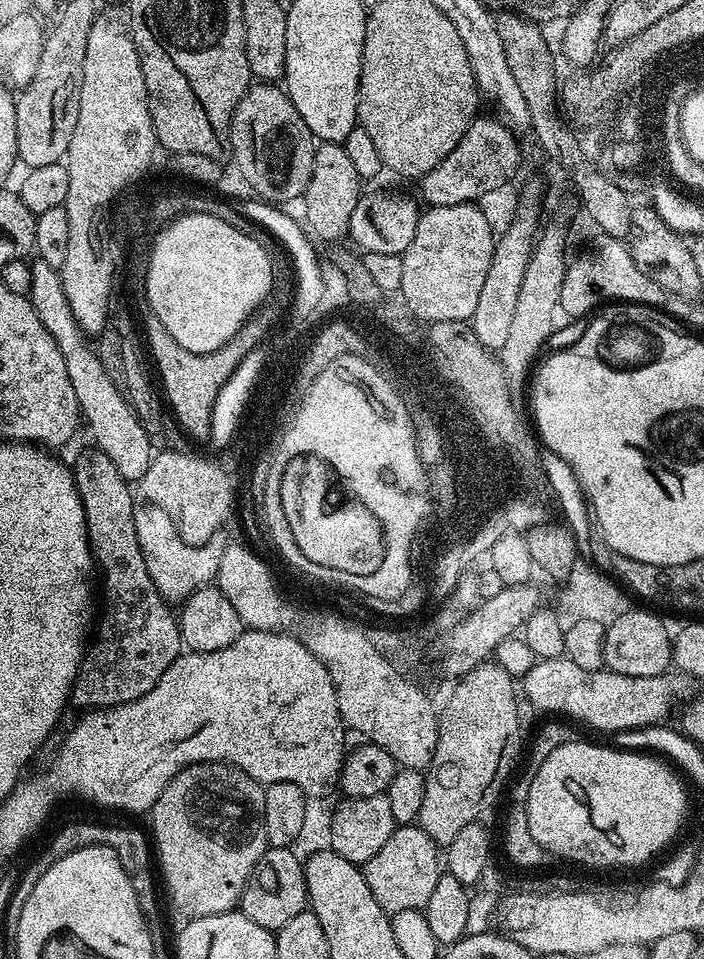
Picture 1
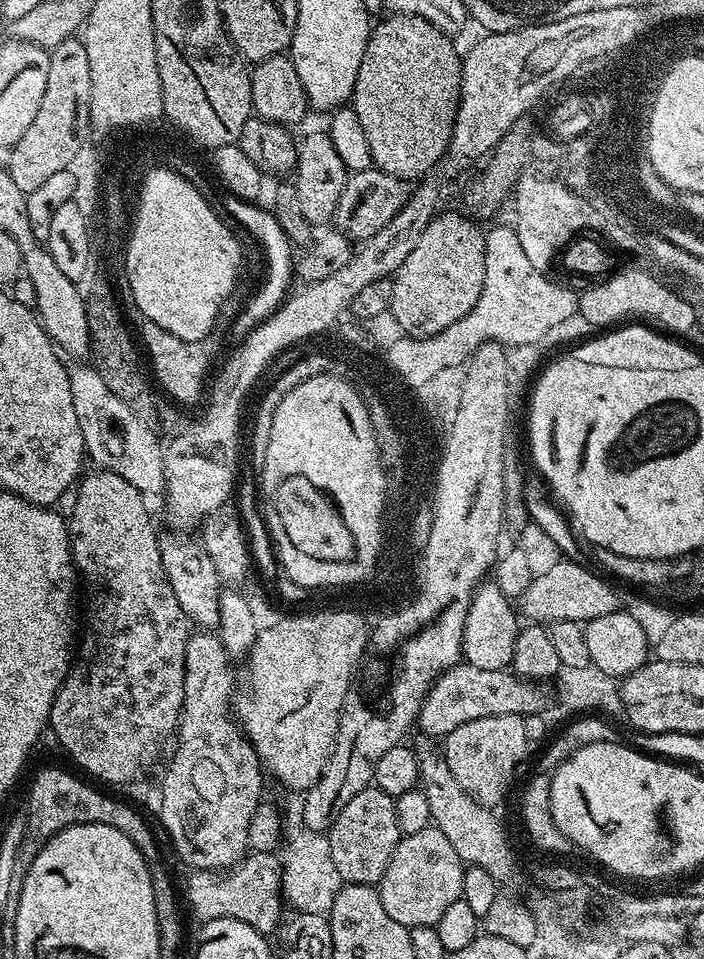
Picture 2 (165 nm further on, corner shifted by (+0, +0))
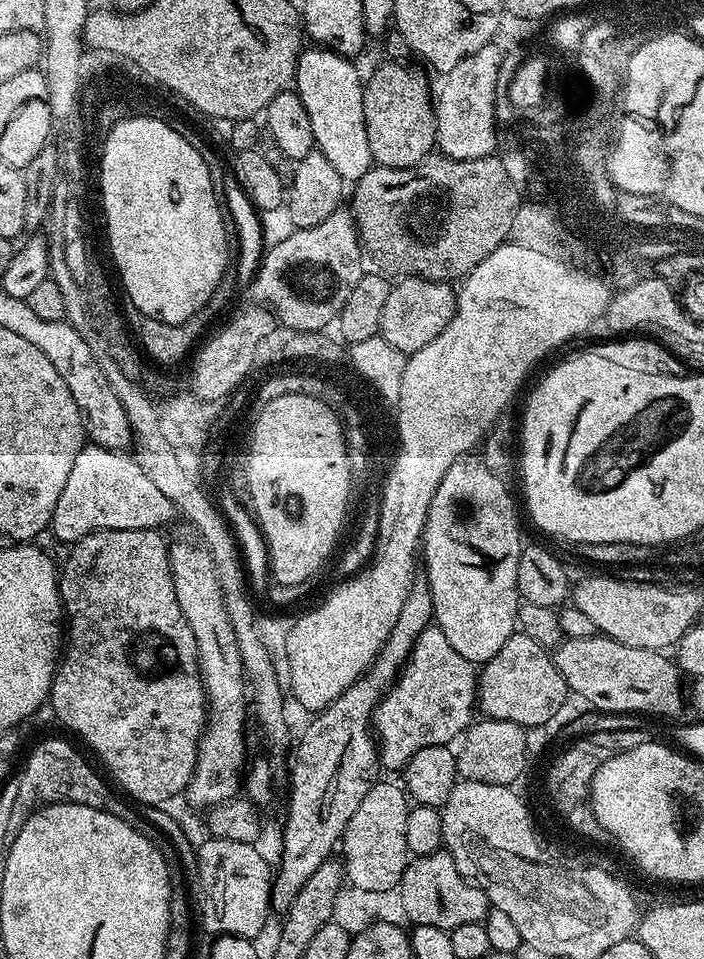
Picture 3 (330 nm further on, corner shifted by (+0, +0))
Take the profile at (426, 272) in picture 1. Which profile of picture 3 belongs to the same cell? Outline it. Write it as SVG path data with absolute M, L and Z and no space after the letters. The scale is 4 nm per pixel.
M420 276L397 279L382 310L379 339L405 354L422 350L422 346L434 342L454 318L456 293L457 289L451 283L442 280L423 280Z

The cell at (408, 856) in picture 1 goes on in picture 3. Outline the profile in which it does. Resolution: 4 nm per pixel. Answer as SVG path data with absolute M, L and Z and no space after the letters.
M447 850L415 857L402 874L398 891L402 898L405 921L413 925L438 926L451 930L454 926L482 922L488 916L490 905L486 894L456 869L454 858Z

